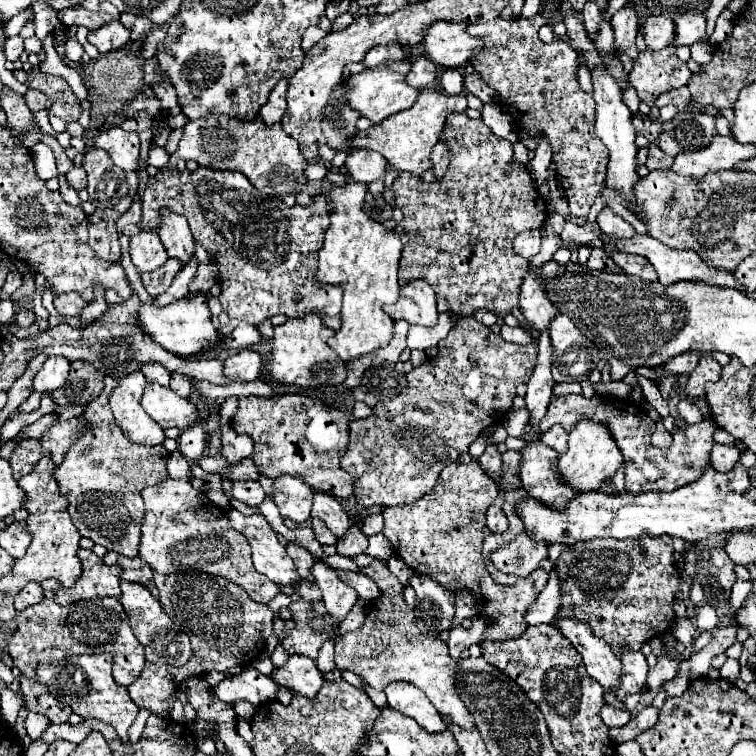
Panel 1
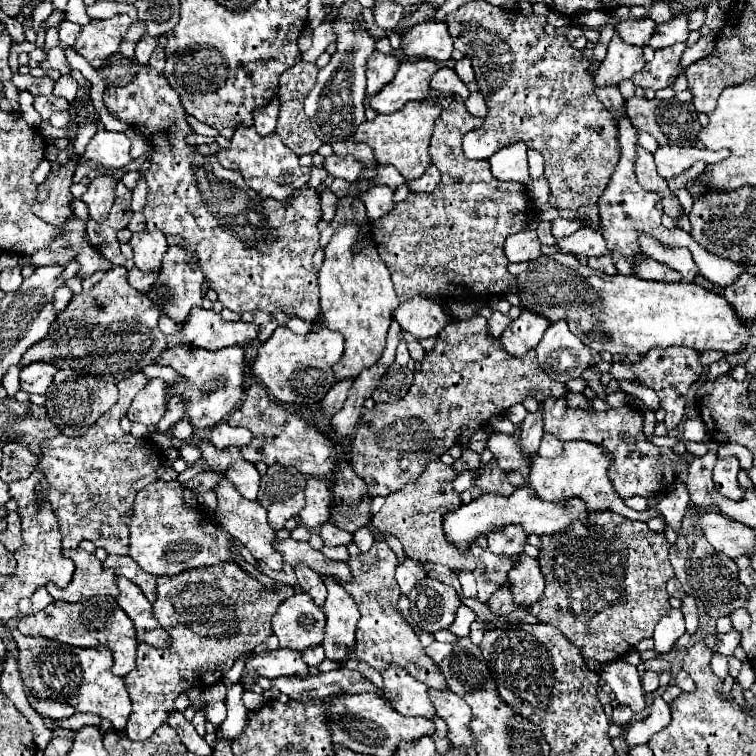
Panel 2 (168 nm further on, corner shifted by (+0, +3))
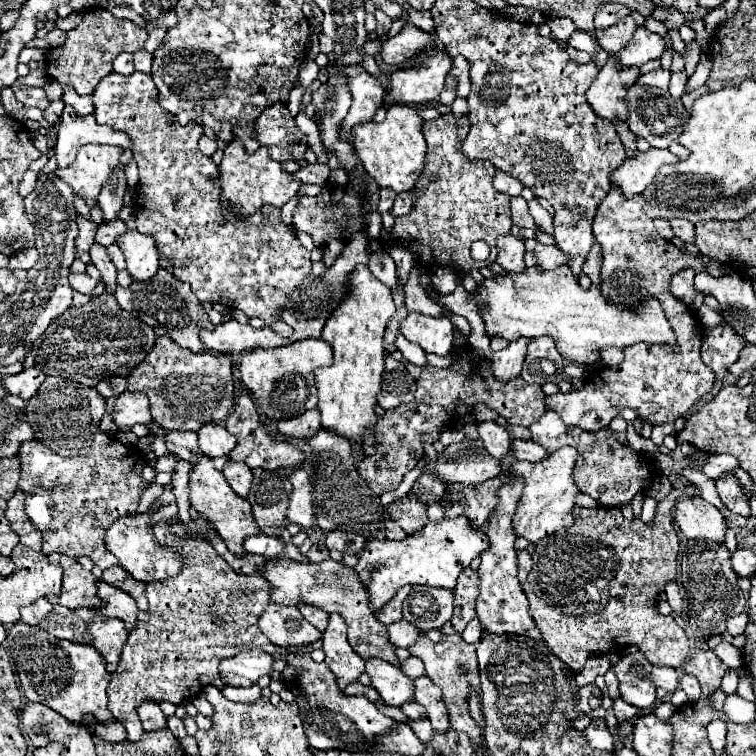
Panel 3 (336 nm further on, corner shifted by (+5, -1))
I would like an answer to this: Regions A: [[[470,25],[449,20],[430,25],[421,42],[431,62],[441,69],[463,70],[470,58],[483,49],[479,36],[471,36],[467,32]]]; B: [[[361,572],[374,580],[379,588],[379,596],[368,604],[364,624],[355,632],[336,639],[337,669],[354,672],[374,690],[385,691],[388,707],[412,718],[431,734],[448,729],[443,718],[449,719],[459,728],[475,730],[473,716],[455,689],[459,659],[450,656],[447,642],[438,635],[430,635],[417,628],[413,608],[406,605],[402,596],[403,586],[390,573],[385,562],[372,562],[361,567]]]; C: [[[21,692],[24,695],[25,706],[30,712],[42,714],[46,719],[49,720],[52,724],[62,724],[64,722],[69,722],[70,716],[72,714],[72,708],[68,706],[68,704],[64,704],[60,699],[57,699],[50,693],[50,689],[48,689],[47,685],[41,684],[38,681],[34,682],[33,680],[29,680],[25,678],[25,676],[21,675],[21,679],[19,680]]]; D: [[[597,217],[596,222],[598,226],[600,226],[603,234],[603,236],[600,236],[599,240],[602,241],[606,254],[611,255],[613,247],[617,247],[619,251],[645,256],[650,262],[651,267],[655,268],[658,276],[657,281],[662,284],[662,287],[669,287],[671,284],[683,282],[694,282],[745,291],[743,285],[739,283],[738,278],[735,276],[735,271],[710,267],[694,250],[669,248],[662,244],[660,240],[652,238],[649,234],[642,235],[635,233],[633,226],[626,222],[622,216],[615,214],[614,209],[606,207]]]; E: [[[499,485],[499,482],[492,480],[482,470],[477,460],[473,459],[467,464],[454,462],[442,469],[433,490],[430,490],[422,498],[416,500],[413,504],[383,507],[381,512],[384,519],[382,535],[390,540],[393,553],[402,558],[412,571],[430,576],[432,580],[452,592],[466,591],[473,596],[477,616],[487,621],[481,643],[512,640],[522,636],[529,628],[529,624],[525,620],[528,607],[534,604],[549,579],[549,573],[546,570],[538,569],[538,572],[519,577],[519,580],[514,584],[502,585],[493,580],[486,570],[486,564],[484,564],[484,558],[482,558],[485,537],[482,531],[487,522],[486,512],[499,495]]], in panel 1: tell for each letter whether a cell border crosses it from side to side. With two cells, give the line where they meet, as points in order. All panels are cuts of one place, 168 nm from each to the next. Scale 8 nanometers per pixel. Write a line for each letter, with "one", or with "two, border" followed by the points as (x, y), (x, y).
A: one
B: two, border (385, 690), (393, 681), (413, 683), (443, 717)
C: one
D: two, border (634, 233), (623, 238), (603, 235)
E: one

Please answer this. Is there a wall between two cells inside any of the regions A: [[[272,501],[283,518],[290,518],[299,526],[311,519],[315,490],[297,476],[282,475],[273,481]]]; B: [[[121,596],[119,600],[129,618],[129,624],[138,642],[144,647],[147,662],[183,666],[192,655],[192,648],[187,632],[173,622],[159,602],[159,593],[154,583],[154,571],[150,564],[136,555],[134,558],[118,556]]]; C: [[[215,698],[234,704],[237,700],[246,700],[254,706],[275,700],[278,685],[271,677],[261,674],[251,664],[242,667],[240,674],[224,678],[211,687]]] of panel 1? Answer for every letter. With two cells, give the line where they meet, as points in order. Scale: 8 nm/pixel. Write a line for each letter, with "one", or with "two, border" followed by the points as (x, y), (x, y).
A: one
B: two, border (120, 581), (141, 583), (158, 599)
C: one

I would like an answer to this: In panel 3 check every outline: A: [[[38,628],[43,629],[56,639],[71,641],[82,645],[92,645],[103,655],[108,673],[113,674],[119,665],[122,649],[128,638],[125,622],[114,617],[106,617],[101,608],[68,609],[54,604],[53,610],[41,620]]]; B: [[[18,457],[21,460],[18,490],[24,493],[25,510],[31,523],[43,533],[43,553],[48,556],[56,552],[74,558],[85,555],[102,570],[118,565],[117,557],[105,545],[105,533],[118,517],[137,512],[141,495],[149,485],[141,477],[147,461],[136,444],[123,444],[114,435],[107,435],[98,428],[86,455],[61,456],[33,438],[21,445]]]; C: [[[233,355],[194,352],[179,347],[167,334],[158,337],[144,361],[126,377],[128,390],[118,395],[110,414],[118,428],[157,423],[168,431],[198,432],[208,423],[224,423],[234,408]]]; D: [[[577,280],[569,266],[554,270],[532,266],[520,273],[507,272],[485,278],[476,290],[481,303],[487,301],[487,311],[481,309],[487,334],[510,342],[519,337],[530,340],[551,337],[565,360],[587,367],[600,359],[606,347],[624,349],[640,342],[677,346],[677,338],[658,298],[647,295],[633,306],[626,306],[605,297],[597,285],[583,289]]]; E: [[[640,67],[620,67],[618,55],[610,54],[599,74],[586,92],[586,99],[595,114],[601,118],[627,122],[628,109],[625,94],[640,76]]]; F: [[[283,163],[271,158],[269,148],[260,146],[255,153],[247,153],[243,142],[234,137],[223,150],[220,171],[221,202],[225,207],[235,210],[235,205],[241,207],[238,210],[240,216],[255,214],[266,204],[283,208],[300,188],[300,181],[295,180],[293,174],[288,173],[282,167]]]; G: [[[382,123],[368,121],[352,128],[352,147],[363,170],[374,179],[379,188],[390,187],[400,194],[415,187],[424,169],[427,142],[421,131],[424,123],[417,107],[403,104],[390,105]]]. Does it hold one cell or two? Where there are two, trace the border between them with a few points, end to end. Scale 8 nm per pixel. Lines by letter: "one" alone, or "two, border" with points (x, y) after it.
A: one
B: one
C: two, border (128, 390), (143, 392), (148, 397), (149, 408), (154, 421)
D: one
E: one
F: one
G: one

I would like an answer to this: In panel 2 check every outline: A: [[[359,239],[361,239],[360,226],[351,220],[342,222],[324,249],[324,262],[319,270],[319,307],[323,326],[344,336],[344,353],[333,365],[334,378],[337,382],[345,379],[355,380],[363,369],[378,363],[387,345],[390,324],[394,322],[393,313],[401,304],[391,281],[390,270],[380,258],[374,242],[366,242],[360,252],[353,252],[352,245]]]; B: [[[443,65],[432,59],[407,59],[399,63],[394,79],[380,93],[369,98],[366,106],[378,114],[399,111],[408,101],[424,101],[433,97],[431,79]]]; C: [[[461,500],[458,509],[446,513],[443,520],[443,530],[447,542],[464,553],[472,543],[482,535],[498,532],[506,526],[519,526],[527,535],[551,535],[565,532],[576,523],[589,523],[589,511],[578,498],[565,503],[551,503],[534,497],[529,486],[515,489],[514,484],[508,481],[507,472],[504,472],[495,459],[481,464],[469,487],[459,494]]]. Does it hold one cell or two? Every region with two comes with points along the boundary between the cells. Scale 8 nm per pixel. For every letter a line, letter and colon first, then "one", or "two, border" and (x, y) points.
A: one
B: one
C: two, border (515, 489), (509, 495), (485, 493), (480, 494), (469, 502), (460, 503)

